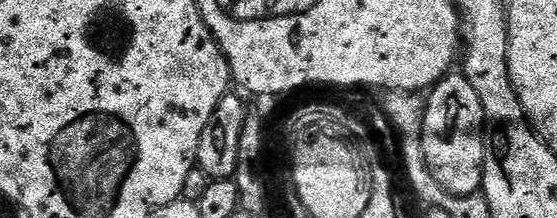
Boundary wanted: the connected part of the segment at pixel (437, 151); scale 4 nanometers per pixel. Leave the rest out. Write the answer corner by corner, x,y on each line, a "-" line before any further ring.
452,72
429,91
423,118
423,152
427,167
447,193
471,196
483,185
484,109
463,73

